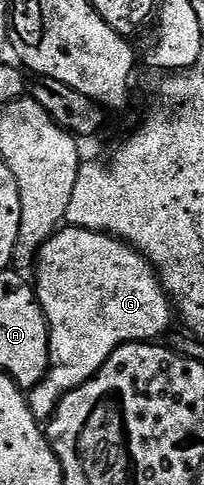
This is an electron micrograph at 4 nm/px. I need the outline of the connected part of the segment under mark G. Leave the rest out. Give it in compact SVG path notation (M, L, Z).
M58 232L41 245L36 263L35 289L40 304L49 322L49 371L44 380L28 391L27 397L33 417L45 424L57 411L61 397L70 394L87 380L91 380L103 368L103 364L119 347L128 342L153 342L165 334L175 322L175 307L157 272L149 259L129 243L111 234L92 232Z

